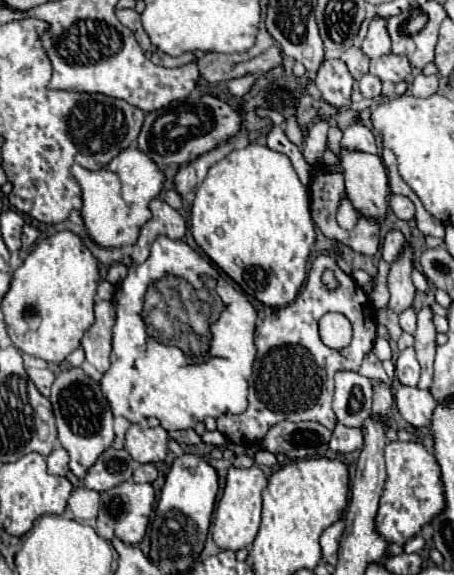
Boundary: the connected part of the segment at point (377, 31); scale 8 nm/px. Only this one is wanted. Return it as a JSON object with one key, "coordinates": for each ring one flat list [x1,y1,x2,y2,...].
{"coordinates":[[375,19,369,25,369,33,361,43,361,51,369,57,369,59,377,59,383,57,385,53,391,51,391,39,389,33,385,29,385,19]]}

